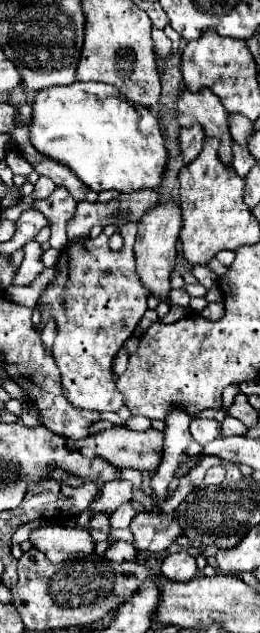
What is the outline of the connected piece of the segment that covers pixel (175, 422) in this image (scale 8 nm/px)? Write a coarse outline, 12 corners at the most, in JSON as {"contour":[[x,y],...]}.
{"contour":[[191,415],[165,417],[163,457],[151,487],[165,499],[179,463],[201,453],[189,433]]}

